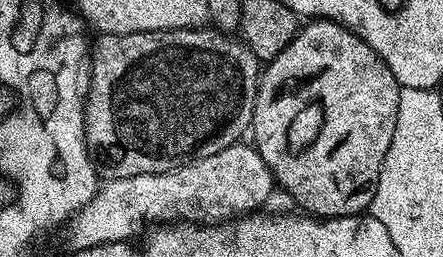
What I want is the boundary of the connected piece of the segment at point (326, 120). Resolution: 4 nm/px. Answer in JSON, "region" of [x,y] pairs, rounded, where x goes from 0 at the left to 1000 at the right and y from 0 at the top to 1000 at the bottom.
{"region":[[[734,70],[698,78],[673,113],[670,136],[630,202],[630,218],[605,230],[600,265],[587,292],[580,327],[580,385],[571,409],[571,467],[567,479],[569,564],[578,572],[585,607],[600,630],[603,654],[616,677],[619,712],[634,724],[673,786],[677,813],[691,837],[720,848],[795,848],[831,821],[847,763],[849,720],[856,716],[858,658],[865,654],[867,611],[883,572],[885,529],[892,518],[894,451],[901,447],[901,374],[907,335],[896,323],[883,265],[844,195],[801,125],[792,125],[763,86],[740,86]]]}

